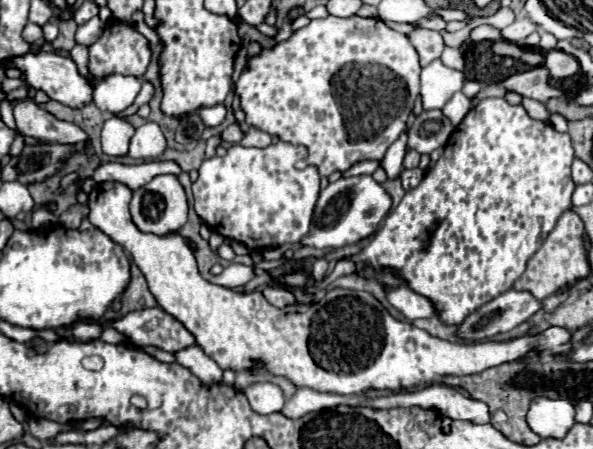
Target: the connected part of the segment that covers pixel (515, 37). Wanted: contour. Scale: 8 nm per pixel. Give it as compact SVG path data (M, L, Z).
M518 18L514 24L502 28L502 38L514 44L524 44L524 40L536 30L536 26L528 18Z

